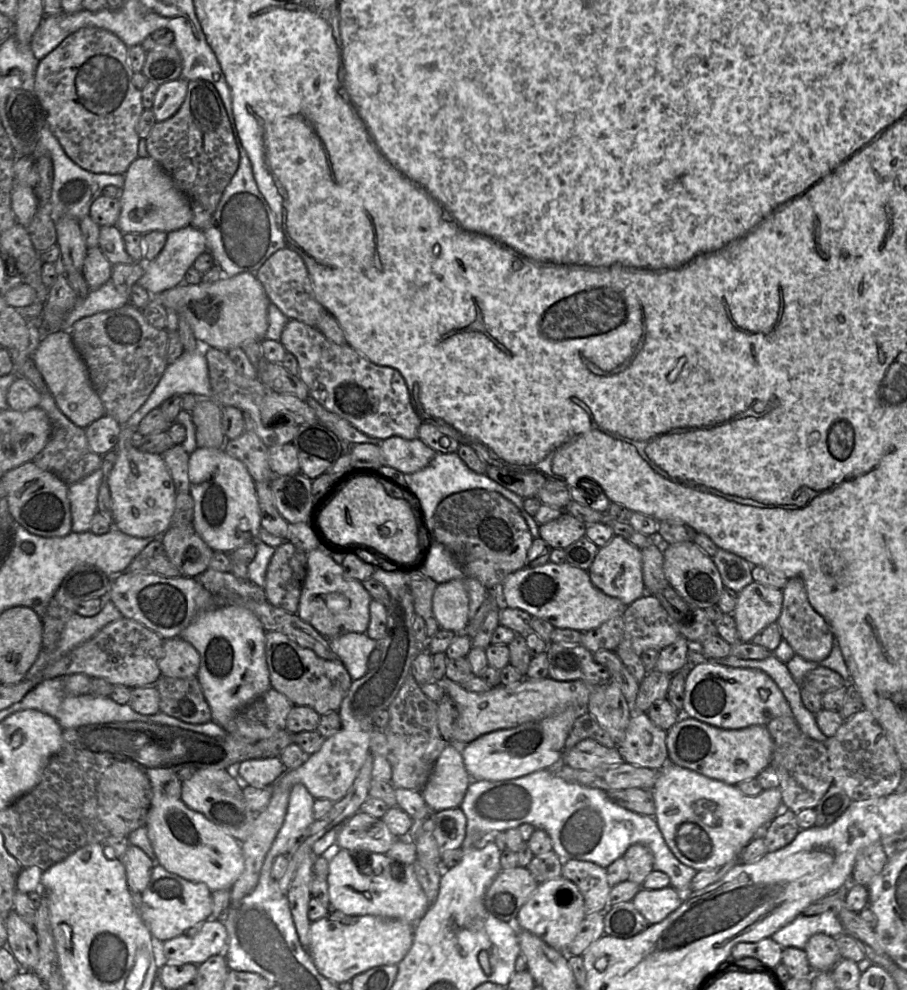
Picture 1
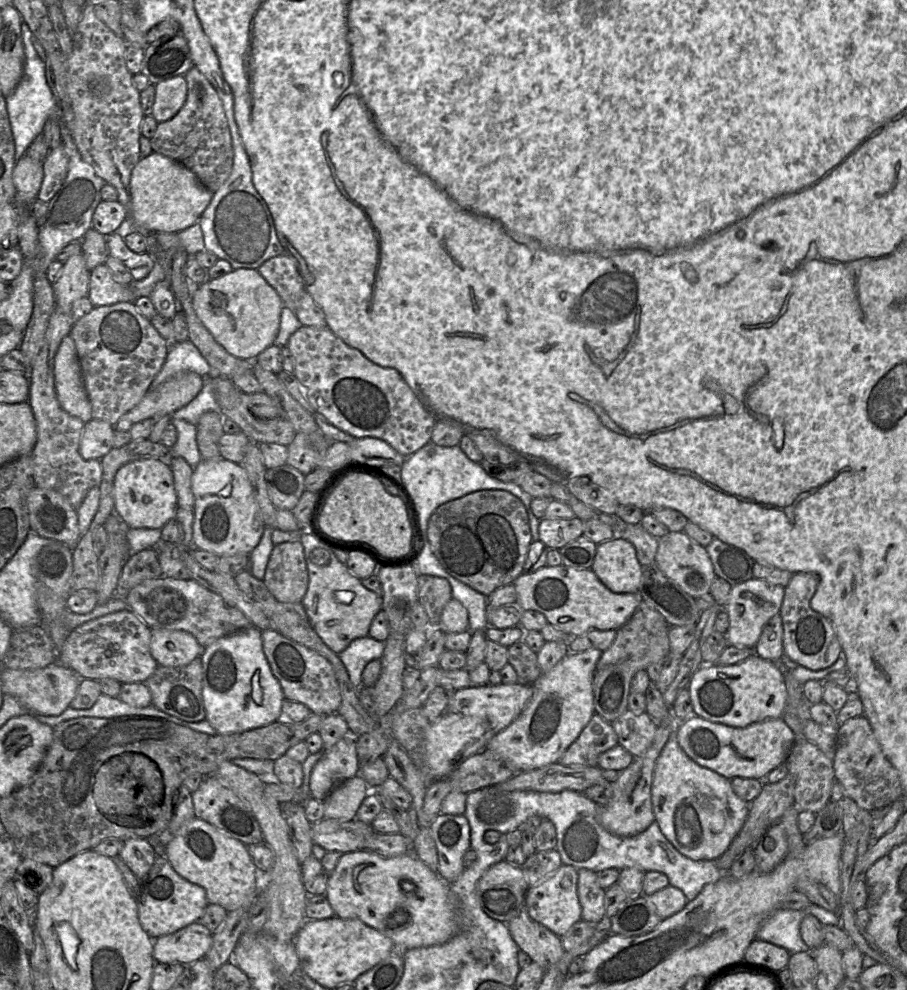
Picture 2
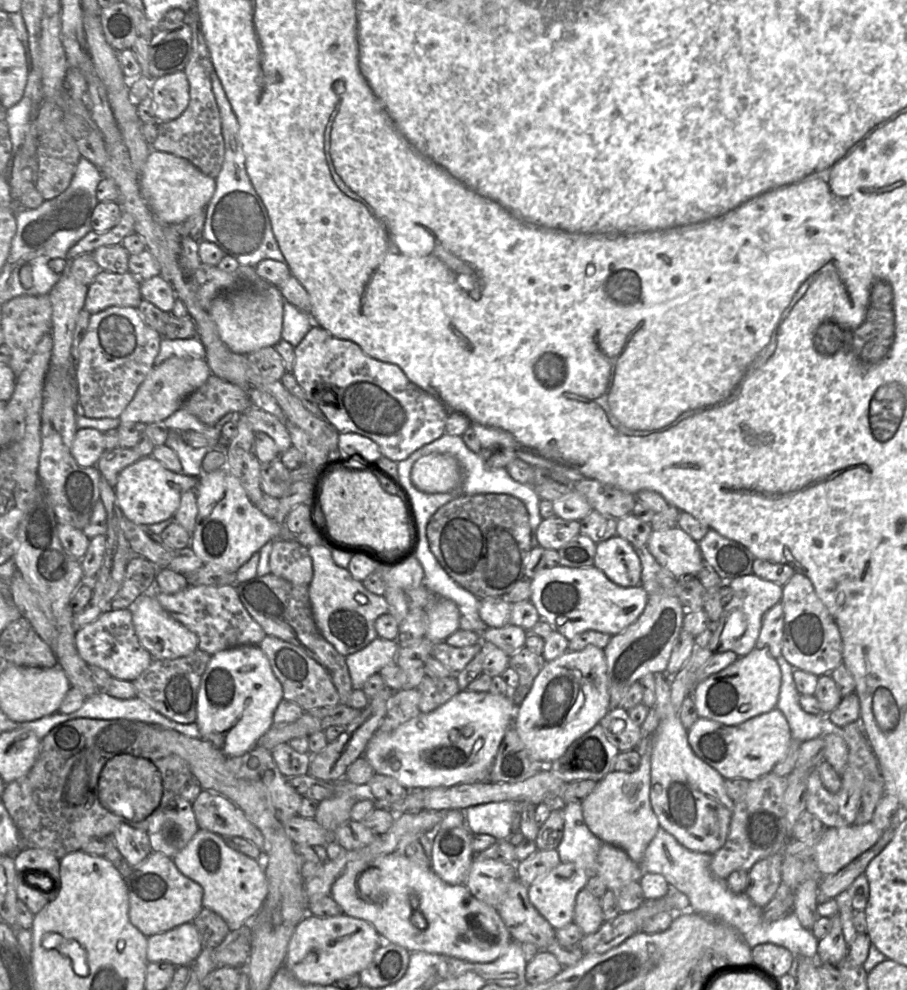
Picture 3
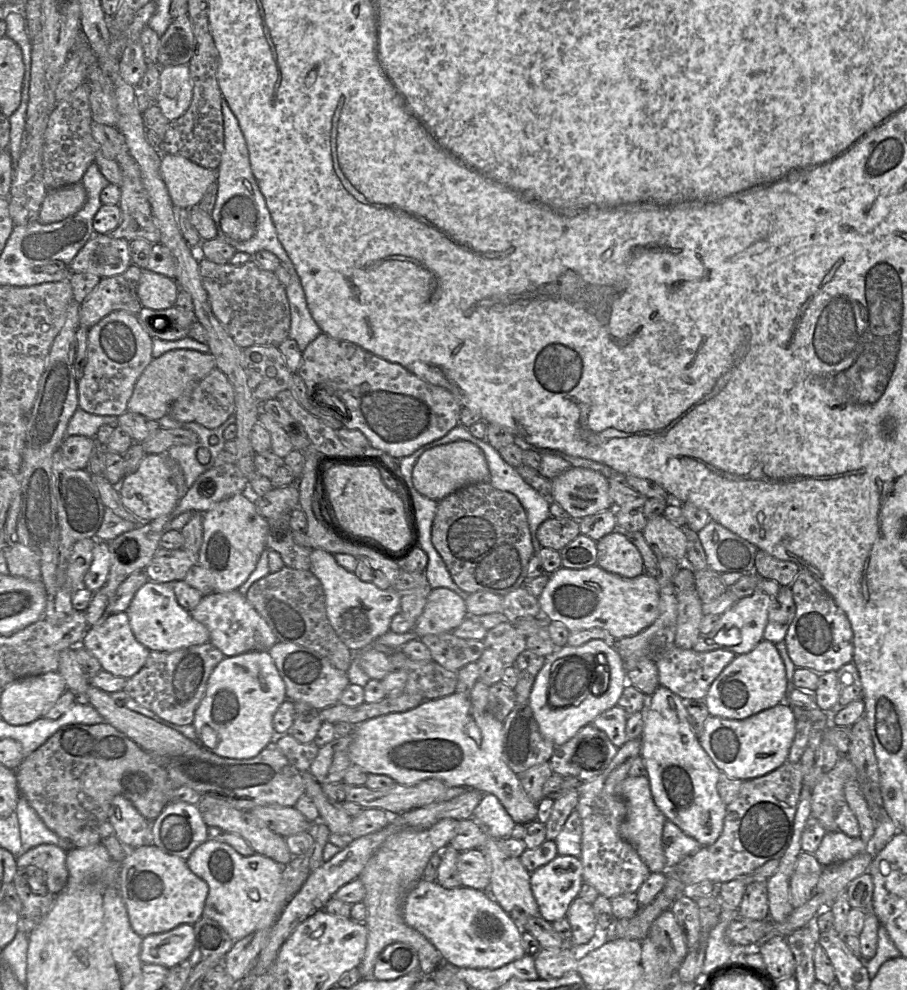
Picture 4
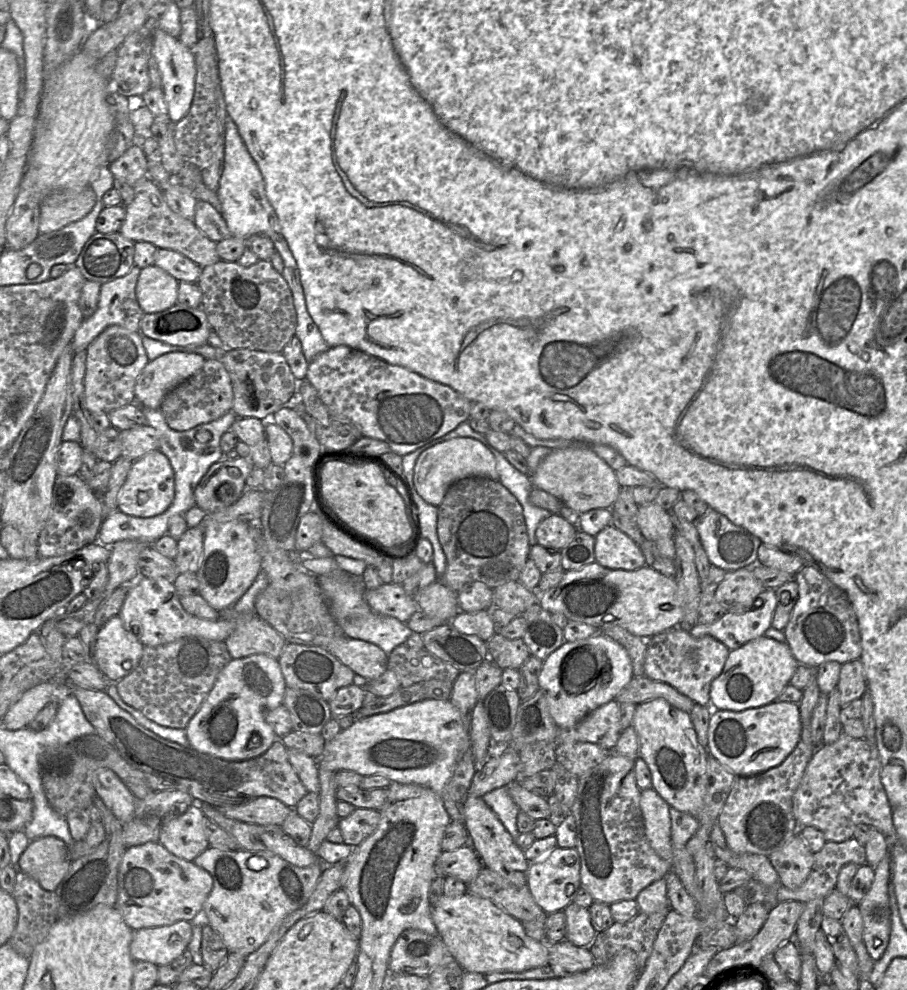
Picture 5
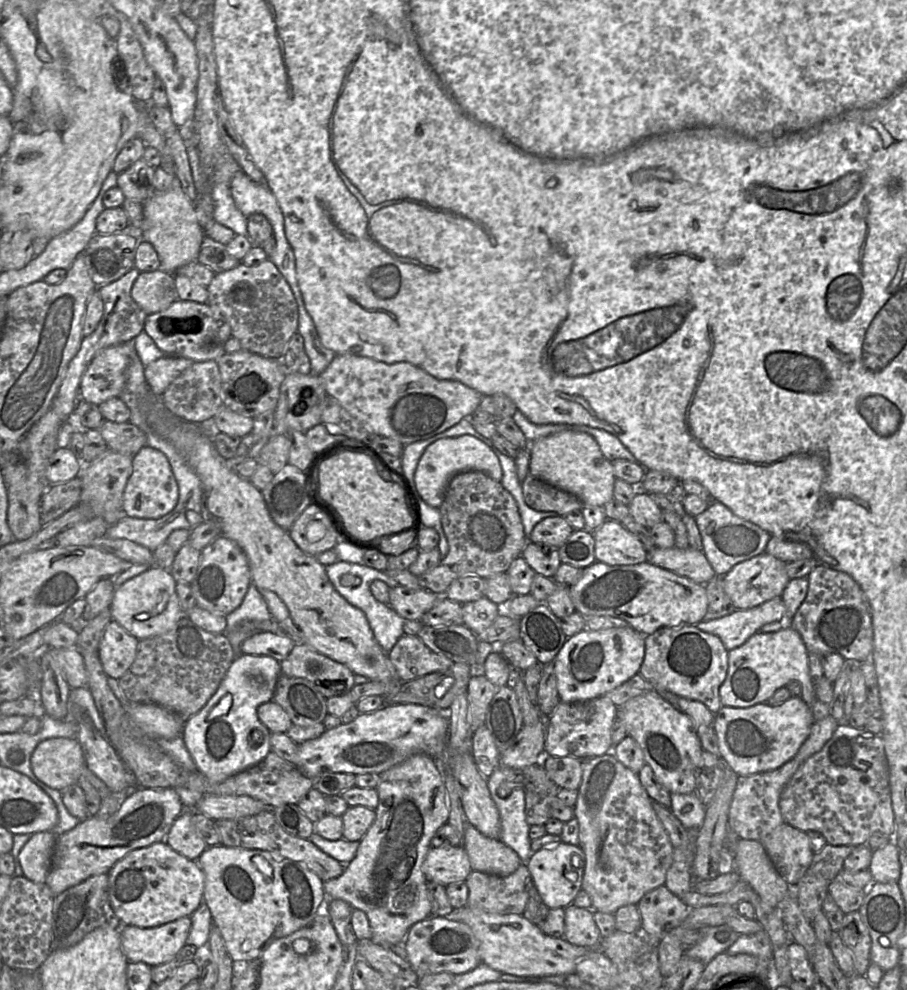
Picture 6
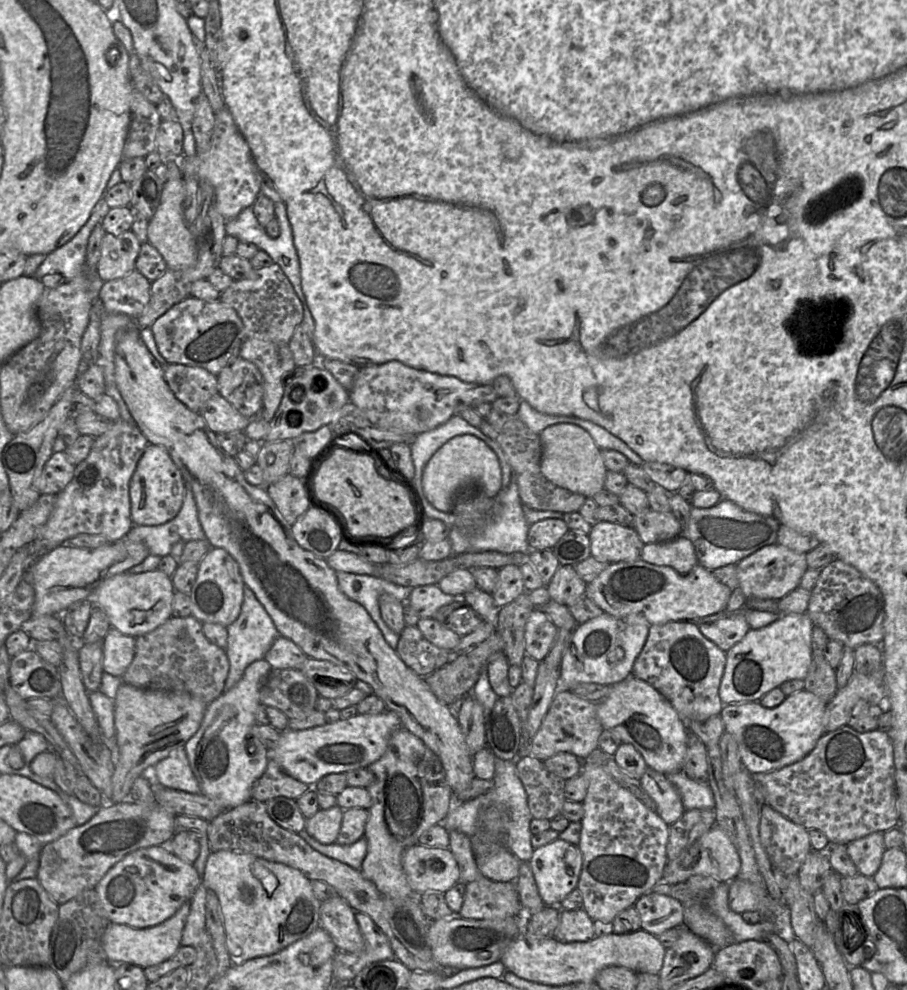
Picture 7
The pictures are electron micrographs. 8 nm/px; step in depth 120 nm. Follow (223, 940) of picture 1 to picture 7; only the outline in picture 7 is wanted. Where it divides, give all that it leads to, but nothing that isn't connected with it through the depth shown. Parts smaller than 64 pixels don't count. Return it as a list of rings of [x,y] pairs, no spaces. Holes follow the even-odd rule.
[[[192,899],[163,923],[144,929],[110,923],[102,936],[102,947],[111,963],[130,963],[141,968],[160,964],[170,959],[181,947],[182,933],[190,913]]]

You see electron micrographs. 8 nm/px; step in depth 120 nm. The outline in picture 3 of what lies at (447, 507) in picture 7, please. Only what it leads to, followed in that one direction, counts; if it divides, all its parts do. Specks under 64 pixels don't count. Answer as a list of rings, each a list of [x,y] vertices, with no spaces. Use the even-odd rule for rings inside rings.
[[[431,453],[418,459],[411,470],[416,488],[426,493],[447,493],[460,488],[463,470],[450,454]]]

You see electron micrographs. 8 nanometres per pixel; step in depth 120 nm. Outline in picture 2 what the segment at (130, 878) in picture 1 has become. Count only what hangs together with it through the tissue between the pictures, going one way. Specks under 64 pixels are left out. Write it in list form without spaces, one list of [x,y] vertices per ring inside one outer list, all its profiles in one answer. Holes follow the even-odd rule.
[[[147,838],[123,841],[119,856],[139,880],[146,877],[157,857]]]

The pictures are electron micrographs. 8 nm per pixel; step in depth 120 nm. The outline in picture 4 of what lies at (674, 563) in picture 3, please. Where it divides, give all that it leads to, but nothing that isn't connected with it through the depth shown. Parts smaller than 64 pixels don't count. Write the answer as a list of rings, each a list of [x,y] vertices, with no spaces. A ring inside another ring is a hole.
[[[663,515],[647,519],[643,535],[658,557],[674,558],[680,562],[681,566],[689,566],[687,560],[687,537],[683,527],[679,527],[670,522]]]

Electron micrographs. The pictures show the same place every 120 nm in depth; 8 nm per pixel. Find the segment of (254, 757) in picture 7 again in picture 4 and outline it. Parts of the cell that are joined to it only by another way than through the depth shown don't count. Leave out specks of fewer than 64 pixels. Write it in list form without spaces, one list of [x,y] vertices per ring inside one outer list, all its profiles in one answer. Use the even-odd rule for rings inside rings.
[[[252,651],[225,657],[212,671],[205,695],[196,709],[192,723],[197,734],[196,742],[221,757],[253,758],[276,738],[273,717],[286,699],[285,683],[268,651]]]

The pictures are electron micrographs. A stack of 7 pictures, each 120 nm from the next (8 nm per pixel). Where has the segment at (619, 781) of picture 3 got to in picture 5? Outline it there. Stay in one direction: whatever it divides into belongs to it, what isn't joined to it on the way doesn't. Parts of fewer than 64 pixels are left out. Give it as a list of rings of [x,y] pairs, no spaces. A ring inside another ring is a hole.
[[[649,788],[641,790],[640,807],[643,816],[645,836],[650,846],[662,859],[664,859],[667,862],[671,862],[671,869],[672,869],[673,844],[671,842],[671,820],[669,814],[669,807],[670,807],[669,804],[653,788]]]

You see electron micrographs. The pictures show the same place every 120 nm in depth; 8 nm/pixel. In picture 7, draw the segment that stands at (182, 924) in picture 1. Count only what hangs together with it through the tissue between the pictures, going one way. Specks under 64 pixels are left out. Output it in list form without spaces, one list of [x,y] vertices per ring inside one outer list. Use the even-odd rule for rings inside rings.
[[[162,845],[138,849],[116,863],[94,888],[110,923],[137,929],[157,926],[194,897],[201,884],[195,867]]]

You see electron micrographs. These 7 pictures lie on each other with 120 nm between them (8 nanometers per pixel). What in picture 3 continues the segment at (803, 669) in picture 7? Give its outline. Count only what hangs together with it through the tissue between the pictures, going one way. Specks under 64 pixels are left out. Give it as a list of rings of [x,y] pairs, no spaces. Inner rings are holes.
[[[754,648],[748,654],[697,683],[691,693],[698,716],[728,726],[739,725],[776,708],[781,686],[781,670],[767,648]]]

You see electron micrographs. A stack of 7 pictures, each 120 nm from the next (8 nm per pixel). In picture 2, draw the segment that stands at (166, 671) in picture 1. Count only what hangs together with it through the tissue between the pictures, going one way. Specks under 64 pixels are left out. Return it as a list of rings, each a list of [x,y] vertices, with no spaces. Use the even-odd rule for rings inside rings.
[[[151,629],[150,649],[158,666],[183,667],[201,657],[203,647],[189,632]]]

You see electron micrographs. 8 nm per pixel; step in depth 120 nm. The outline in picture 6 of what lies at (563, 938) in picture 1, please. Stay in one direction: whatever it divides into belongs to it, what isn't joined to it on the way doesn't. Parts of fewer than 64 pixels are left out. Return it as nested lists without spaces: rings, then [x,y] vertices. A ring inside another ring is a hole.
[[[559,842],[557,845],[534,852],[525,864],[531,875],[533,886],[549,909],[564,909],[571,905],[582,889],[585,854],[579,845]]]

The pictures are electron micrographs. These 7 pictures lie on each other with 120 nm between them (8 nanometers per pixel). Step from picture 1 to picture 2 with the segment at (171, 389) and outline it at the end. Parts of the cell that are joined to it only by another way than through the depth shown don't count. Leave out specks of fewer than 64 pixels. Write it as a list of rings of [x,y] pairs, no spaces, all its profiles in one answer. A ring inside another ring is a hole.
[[[189,340],[169,347],[168,355],[161,370],[150,385],[149,390],[183,371],[193,371],[203,378],[210,375],[211,367],[198,348]]]

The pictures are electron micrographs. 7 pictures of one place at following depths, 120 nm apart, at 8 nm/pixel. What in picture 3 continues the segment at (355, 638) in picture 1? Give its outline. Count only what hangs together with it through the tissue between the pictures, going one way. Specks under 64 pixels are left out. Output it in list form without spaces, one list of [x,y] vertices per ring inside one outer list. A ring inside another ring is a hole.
[[[377,637],[363,649],[346,656],[346,664],[349,669],[353,689],[362,689],[370,676],[379,673],[384,666],[396,663],[398,650],[399,645],[397,640]]]

